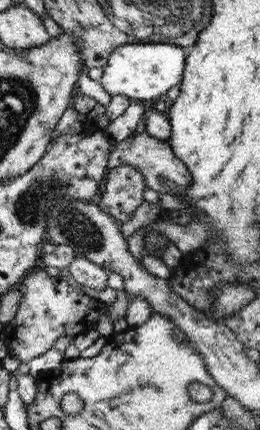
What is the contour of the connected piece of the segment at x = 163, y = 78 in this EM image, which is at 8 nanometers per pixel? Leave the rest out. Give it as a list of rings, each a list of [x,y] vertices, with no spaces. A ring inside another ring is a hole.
[[[165,43],[126,44],[115,48],[109,56],[100,83],[109,95],[151,101],[165,95],[171,87],[182,84],[186,57],[183,48]]]

